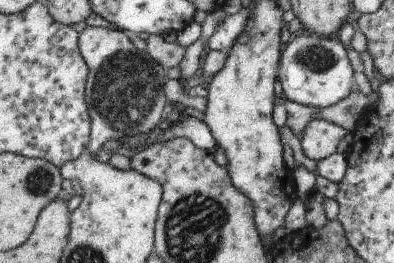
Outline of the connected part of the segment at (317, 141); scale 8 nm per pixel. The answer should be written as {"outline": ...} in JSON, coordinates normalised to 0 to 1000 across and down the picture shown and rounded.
{"outline":[[[792,452],[764,502],[759,521],[769,586],[792,608],[817,608],[838,593],[853,570],[858,540],[883,494],[863,487],[860,471],[848,471],[830,452]]]}

